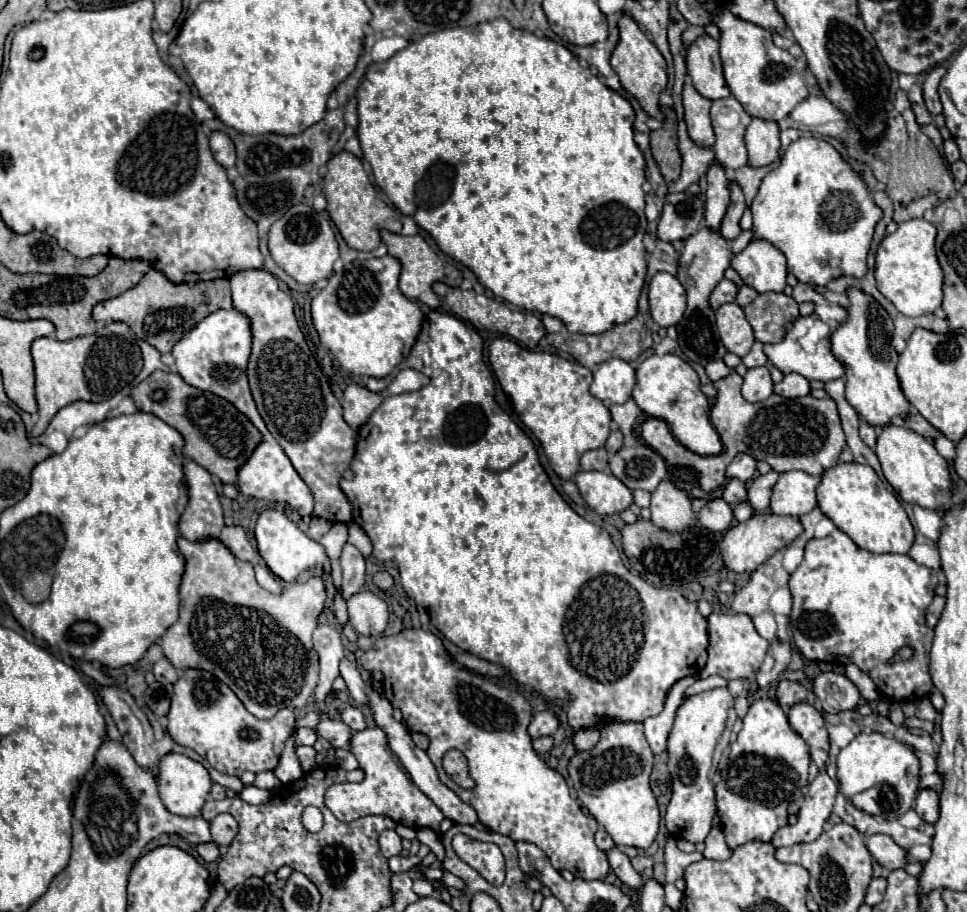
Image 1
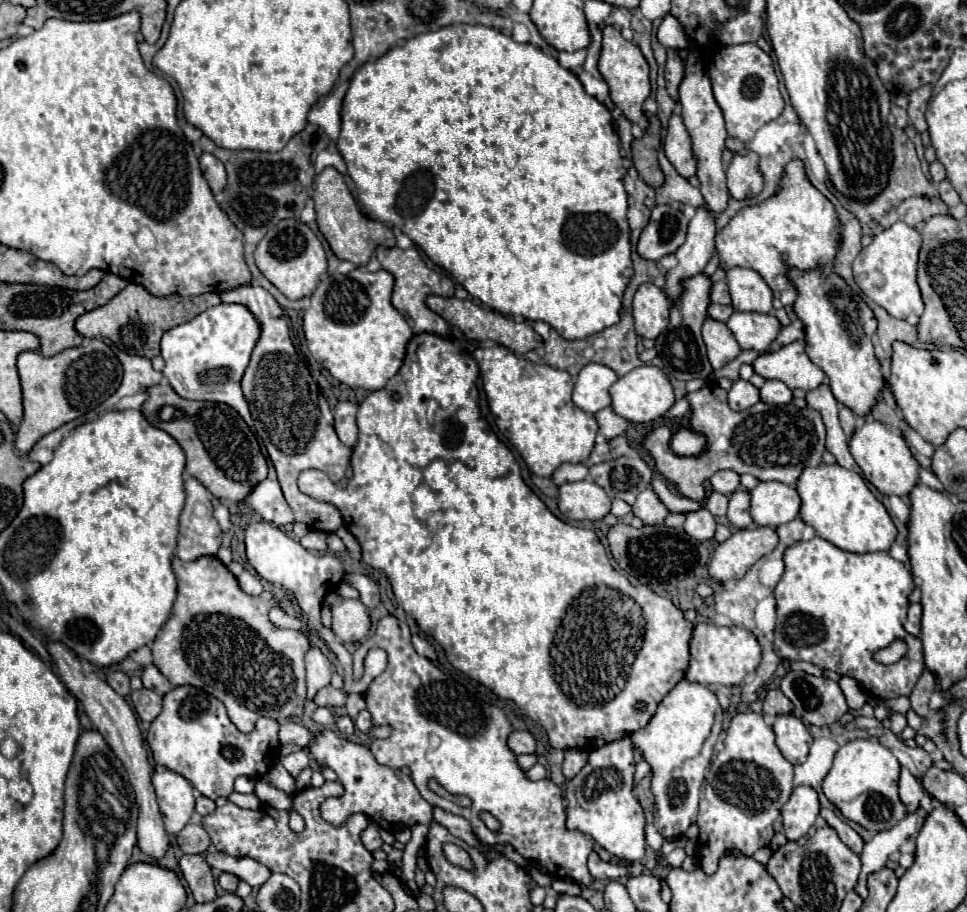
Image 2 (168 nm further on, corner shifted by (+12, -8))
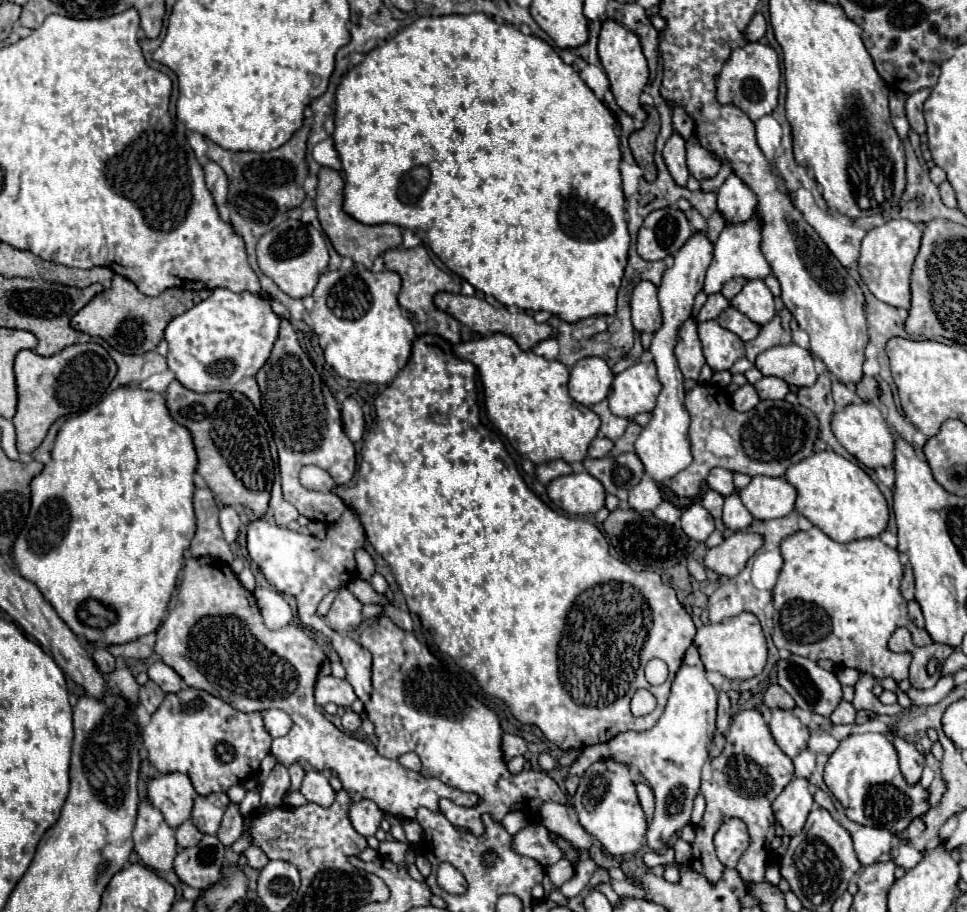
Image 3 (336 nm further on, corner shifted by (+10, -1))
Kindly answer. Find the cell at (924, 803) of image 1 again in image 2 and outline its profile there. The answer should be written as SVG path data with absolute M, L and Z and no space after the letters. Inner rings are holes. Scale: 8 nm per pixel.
M901 769L901 779L899 779L899 797L903 805L907 807L907 813L915 813L921 805L921 799L925 797L925 791L921 783L909 773L909 769Z

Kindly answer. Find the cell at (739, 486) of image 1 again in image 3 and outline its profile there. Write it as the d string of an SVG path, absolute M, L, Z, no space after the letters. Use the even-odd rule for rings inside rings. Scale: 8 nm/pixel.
M707 490L703 500L701 500L701 506L713 516L713 518L721 518L721 508L723 508L723 496L713 492L713 490Z

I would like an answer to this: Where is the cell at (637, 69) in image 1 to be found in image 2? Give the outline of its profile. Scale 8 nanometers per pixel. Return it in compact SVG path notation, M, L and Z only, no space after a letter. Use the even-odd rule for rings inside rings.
M607 25L603 29L603 49L601 49L601 59L599 59L599 73L607 81L607 85L611 89L611 99L613 99L613 103L617 107L621 107L623 115L631 123L637 123L639 127L647 129L647 117L643 113L643 101L651 93L649 65L643 59L643 53L639 51L639 47L635 43L631 43L631 41L627 41L627 39L621 37L619 27Z

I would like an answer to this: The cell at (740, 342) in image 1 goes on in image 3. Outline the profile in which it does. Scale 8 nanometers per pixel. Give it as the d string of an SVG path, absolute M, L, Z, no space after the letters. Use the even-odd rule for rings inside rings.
M715 320L701 322L697 326L699 340L703 344L703 354L707 364L717 370L729 370L737 358L745 354L743 342L739 336L733 336L733 332L721 328Z

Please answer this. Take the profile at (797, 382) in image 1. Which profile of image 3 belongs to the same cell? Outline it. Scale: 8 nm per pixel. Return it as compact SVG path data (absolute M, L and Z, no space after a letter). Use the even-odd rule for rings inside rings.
M775 376L761 378L759 382L753 384L753 388L757 390L761 400L783 400L789 392L789 386L785 384L785 380L775 378Z

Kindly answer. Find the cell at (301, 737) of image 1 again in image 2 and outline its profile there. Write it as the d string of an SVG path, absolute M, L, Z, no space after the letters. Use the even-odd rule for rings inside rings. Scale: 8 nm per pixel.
M301 749L301 751L295 751L295 753L283 755L281 757L281 763L283 763L283 767L287 767L287 771L291 771L291 775L299 775L301 769L305 769L309 765L307 749Z

